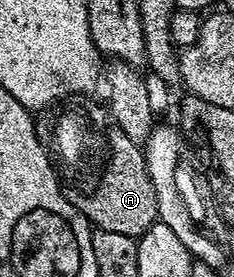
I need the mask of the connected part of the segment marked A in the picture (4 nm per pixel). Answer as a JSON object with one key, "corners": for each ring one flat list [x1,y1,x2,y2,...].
{"corners":[[117,128,106,131,105,142,108,147,111,145,111,154,106,159,111,165,110,171,102,172,99,178,101,188,92,195,80,197,77,205,92,227,105,232,121,232,121,236,138,239,159,217,157,192,153,192,153,180,149,180,144,147,129,140,129,136]]}

